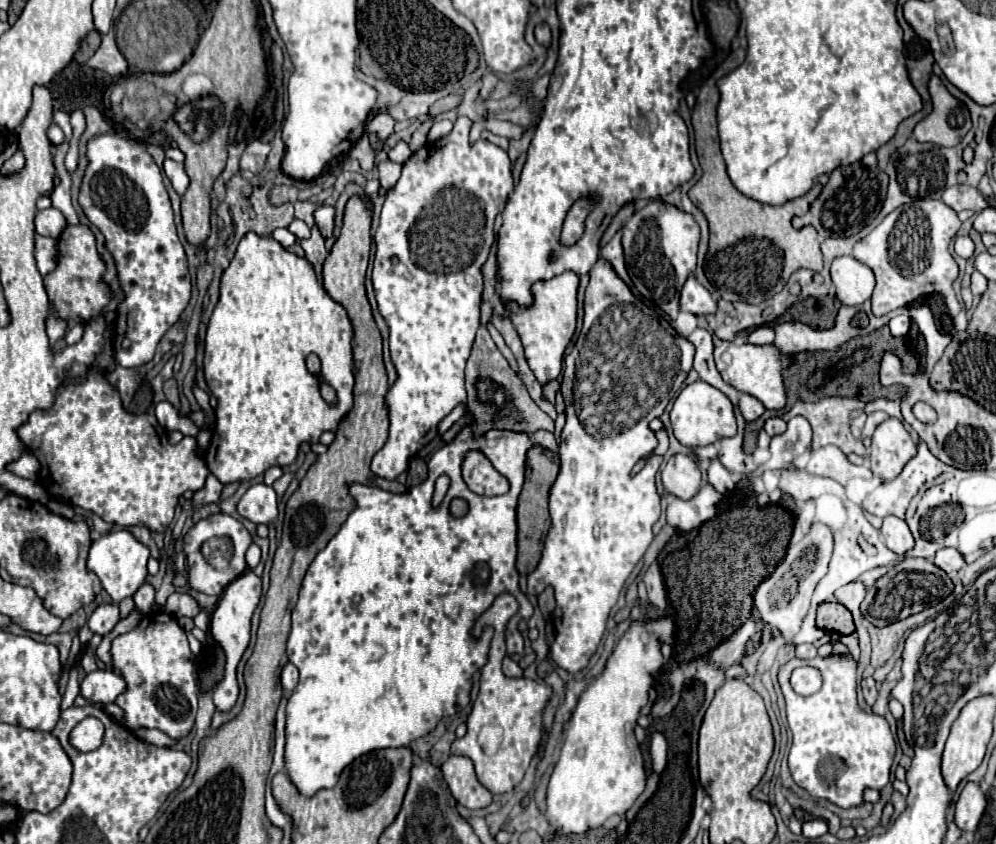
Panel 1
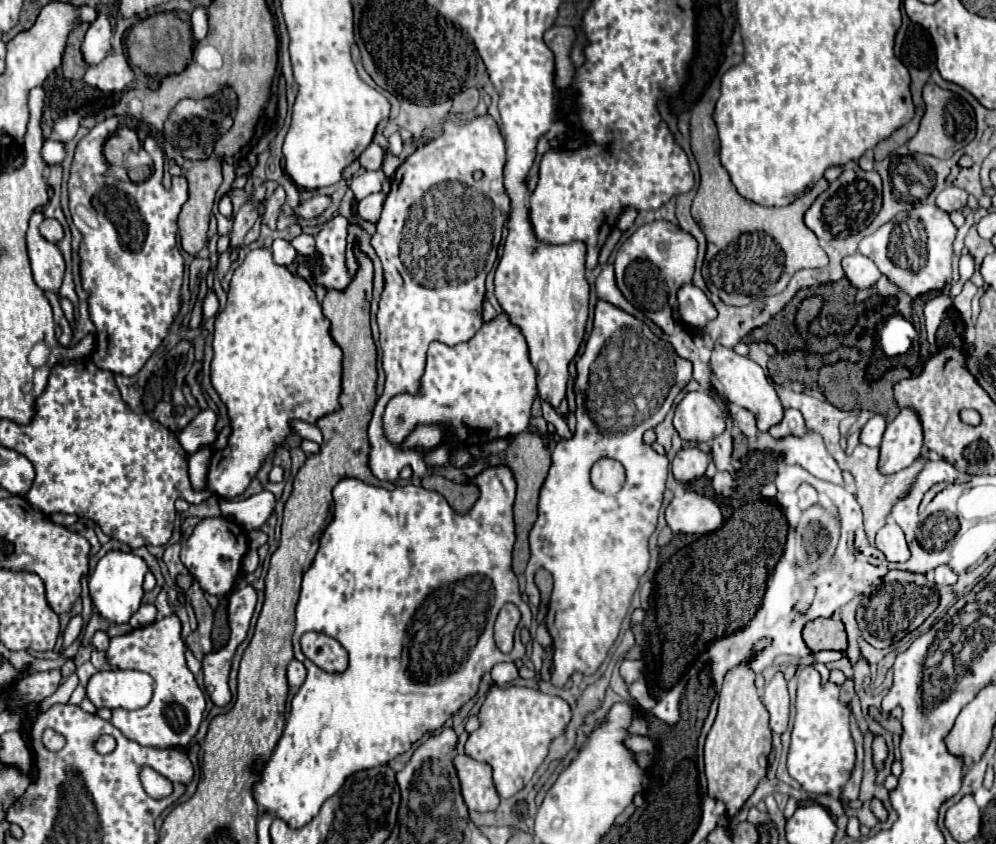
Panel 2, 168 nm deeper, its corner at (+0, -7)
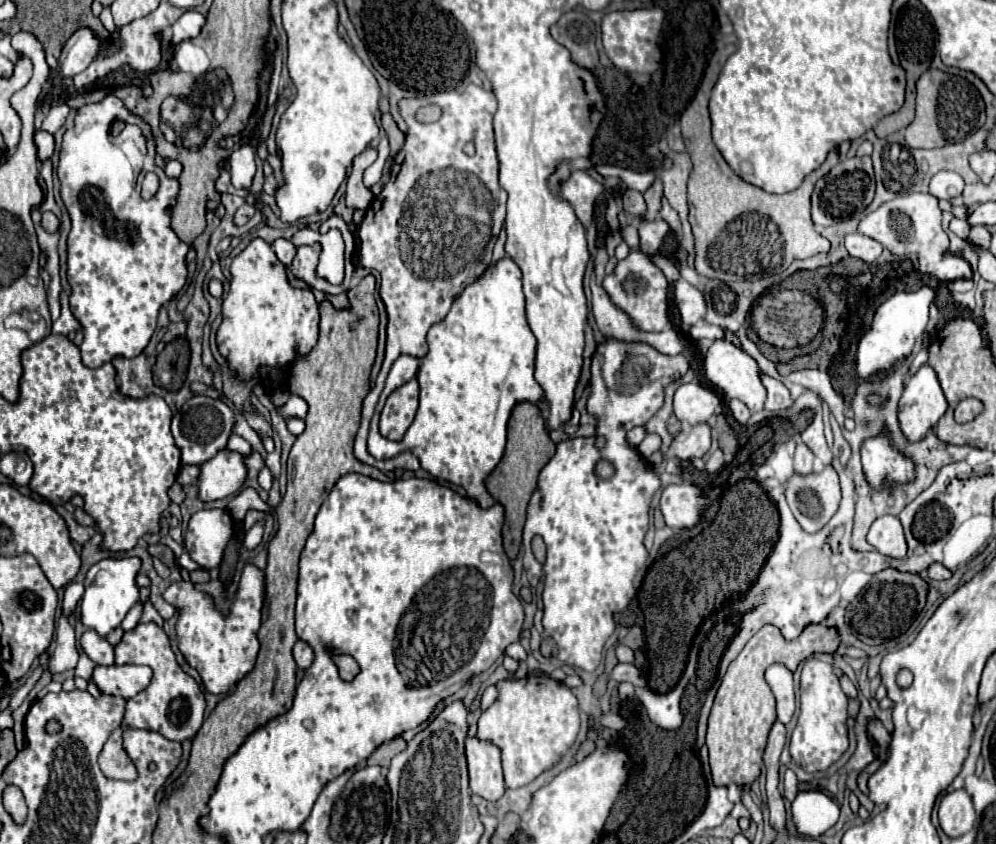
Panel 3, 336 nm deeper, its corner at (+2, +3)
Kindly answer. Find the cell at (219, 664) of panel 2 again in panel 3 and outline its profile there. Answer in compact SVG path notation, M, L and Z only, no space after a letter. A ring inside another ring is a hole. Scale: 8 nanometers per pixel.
M247 566L243 572L243 580L253 580L253 596L237 594L231 614L253 614L253 624L229 616L223 618L219 612L213 610L213 604L207 594L193 590L191 582L175 582L171 584L163 598L173 604L175 608L181 608L181 616L177 622L177 638L179 638L179 650L185 654L187 662L197 668L203 686L211 694L227 694L251 668L255 666L259 642L257 642L257 630L261 626L261 604L263 604L263 572L255 566Z

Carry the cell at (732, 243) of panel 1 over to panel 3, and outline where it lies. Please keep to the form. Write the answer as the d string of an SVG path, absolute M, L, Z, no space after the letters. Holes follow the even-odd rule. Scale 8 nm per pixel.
M693 100L681 116L681 132L687 142L693 174L689 178L689 222L695 234L695 270L701 276L729 282L755 282L763 276L779 274L789 268L793 260L809 258L821 252L829 252L829 240L825 240L811 222L809 198L815 182L825 176L839 156L833 150L827 160L813 170L803 184L789 194L769 194L757 186L741 180L711 140L711 120L705 112L707 100Z

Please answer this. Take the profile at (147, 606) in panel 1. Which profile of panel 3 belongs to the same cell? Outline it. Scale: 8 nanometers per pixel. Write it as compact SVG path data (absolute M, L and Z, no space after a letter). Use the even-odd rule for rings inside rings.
M137 602L137 604L127 612L125 620L121 622L123 630L131 630L131 628L135 628L135 626L139 624L139 620L141 620L141 614L143 614L143 604L141 604L141 602Z

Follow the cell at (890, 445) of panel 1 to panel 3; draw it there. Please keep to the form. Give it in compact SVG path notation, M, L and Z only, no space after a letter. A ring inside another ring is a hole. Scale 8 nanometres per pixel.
M927 364L911 376L899 400L899 426L909 442L919 442L927 436L937 420L945 414L947 400L939 386L937 374Z

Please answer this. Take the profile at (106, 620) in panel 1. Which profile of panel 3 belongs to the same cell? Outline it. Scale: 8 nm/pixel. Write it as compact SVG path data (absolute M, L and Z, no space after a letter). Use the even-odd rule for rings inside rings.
M87 630L81 636L81 648L85 650L85 654L95 662L95 664L113 664L113 646L107 640L101 640L101 636L97 636L97 632Z

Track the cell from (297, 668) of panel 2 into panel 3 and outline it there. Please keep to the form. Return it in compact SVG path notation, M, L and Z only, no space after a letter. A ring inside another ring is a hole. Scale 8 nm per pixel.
M297 640L295 646L293 646L293 658L295 658L295 664L301 670L307 670L311 666L311 662L313 662L313 650L305 642Z

